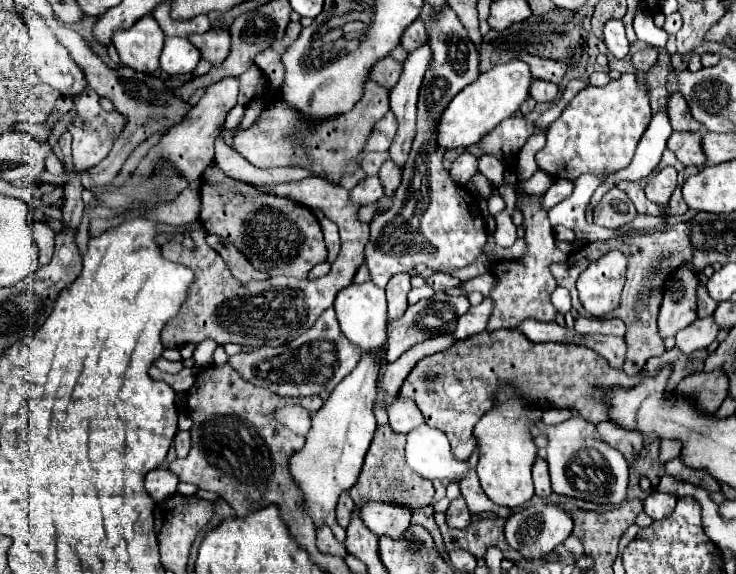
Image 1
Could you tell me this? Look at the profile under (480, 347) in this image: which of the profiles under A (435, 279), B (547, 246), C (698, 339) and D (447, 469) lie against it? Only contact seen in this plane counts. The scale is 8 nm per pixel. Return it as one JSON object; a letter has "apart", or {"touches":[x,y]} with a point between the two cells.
{"A":"apart","B":{"touches":[497,329]},"C":{"touches":[690,353]},"D":{"touches":[450,443]}}

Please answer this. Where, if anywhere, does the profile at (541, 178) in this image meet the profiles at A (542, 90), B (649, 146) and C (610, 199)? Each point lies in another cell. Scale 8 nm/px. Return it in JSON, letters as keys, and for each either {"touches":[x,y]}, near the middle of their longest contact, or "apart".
{"A":"apart","B":"apart","C":"apart"}

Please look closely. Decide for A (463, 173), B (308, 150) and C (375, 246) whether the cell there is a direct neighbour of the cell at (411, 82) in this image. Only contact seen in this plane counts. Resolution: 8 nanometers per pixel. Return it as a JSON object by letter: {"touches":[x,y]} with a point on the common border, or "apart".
{"A":"apart","B":{"touches":[388,100]},"C":{"touches":[417,100]}}

